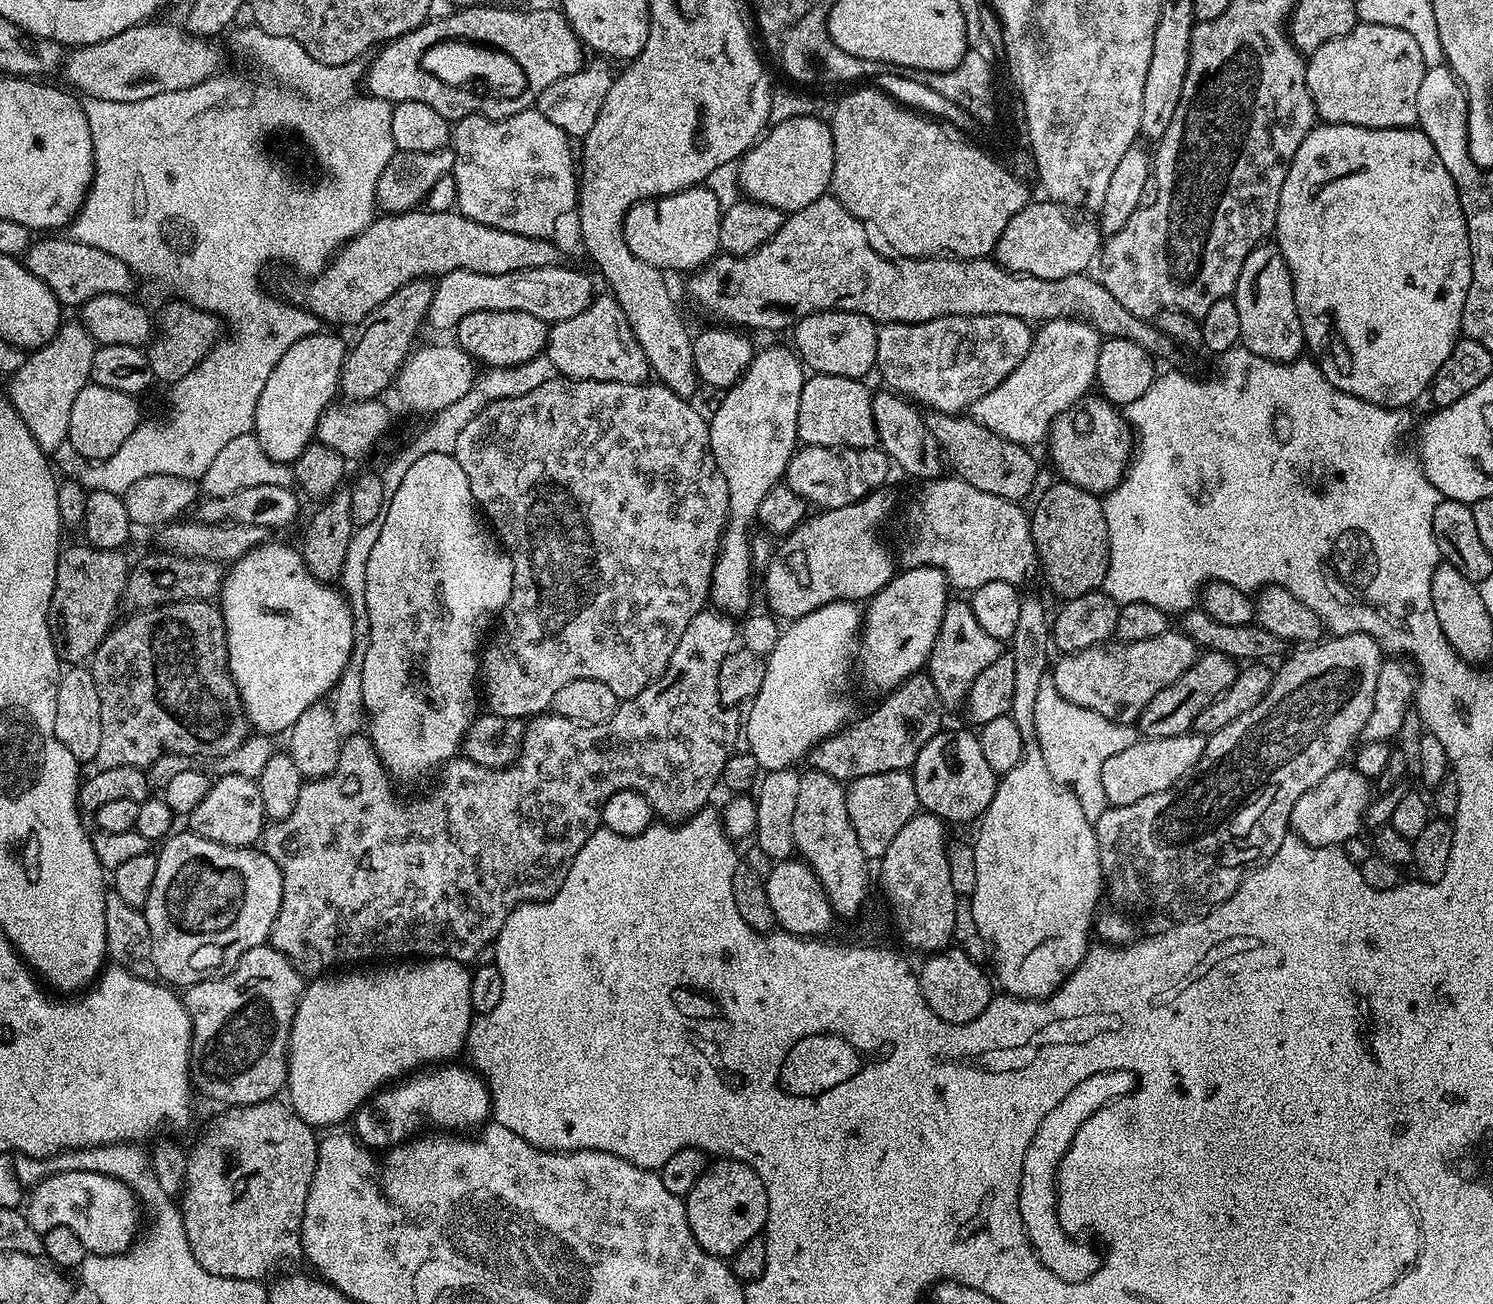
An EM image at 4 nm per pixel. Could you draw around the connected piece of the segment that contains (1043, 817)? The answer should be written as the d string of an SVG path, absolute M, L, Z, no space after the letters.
M1028 596L1023 597L1021 599L1018 612L1018 621L1017 625L1014 628L1014 634L1012 635L1010 641L1010 647L1012 647L1010 648L1010 654L1014 658L1014 698L1012 699L1009 716L1016 725L1018 734L1020 734L1022 754L1017 764L1014 765L1010 771L1003 773L1003 775L1001 775L999 779L997 779L996 789L994 790L994 798L990 798L990 806L987 808L983 816L981 816L978 821L978 827L980 827L980 829L977 830L976 840L974 839L974 843L972 844L972 849L974 850L974 870L978 870L978 883L976 883L974 886L974 890L972 891L972 895L970 897L970 903L972 906L972 913L974 914L974 922L976 923L976 925L978 926L978 930L982 934L982 938L984 939L985 944L987 944L990 949L990 961L992 960L993 966L996 967L996 976L994 972L995 983L997 985L999 985L998 983L1000 983L1001 986L1004 987L1001 989L1003 989L1003 991L1007 993L1007 995L1017 996L1019 1000L1042 1000L1045 996L1051 996L1053 992L1057 992L1060 988L1060 983L1062 983L1063 980L1065 980L1065 978L1067 978L1069 974L1072 971L1074 971L1074 969L1076 969L1076 967L1078 967L1080 963L1083 962L1084 957L1087 956L1088 949L1090 947L1090 941L1088 941L1088 932L1090 936L1090 933L1093 931L1094 928L1094 921L1097 919L1098 916L1098 911L1096 912L1096 903L1099 902L1100 896L1102 900L1102 889L1105 887L1105 882L1104 871L1100 869L1100 855L1098 854L1098 842L1096 841L1096 830L1093 821L1088 820L1086 818L1086 814L1082 814L1082 806L1078 806L1078 798L1075 796L1075 794L1073 794L1071 787L1069 787L1069 785L1066 784L1058 783L1058 781L1052 777L1052 771L1050 770L1050 766L1046 766L1046 758L1042 754L1042 750L1040 749L1040 743L1038 742L1037 738L1037 727L1034 724L1034 705L1038 698L1038 689L1041 686L1041 682L1044 681L1044 679L1046 679L1048 674L1048 669L1050 666L1050 660L1048 664L1048 650L1051 650L1052 648L1050 616L1047 616L1043 604L1038 599L1028 598Z

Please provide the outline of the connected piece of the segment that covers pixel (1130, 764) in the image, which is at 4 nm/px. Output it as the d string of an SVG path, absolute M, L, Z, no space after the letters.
M1183 732L1174 738L1137 738L1134 746L1126 746L1122 754L1114 754L1102 766L1102 790L1113 808L1130 806L1146 794L1158 794L1158 790L1170 790L1170 786L1187 776L1190 769L1202 758L1205 737L1198 732Z

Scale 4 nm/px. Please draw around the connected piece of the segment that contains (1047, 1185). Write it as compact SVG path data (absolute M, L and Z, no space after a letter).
M1116 1072L1116 1076L1096 1076L1096 1080L1084 1080L1084 1084L1076 1088L1076 1092L1062 1098L1062 1102L1054 1106L1056 1112L1052 1112L1048 1120L1042 1120L1038 1130L1034 1130L1034 1138L1030 1138L1030 1146L1026 1146L1026 1158L1022 1158L1022 1182L1018 1190L1018 1214L1022 1218L1022 1226L1026 1230L1037 1258L1042 1262L1042 1266L1046 1266L1046 1270L1050 1270L1050 1274L1054 1274L1054 1278L1059 1280L1060 1266L1064 1272L1068 1270L1066 1274L1070 1276L1072 1276L1072 1268L1080 1268L1080 1266L1074 1266L1072 1250L1068 1250L1070 1252L1070 1266L1068 1266L1068 1258L1064 1258L1060 1248L1065 1238L1054 1240L1054 1232L1060 1234L1062 1231L1058 1230L1060 1220L1054 1220L1056 1171L1060 1169L1062 1158L1070 1142L1074 1142L1074 1134L1078 1134L1082 1122L1086 1122L1086 1118L1102 1110L1104 1100L1108 1100L1108 1096L1120 1096L1120 1092L1128 1092L1128 1084L1132 1084L1132 1076L1124 1076L1124 1072Z

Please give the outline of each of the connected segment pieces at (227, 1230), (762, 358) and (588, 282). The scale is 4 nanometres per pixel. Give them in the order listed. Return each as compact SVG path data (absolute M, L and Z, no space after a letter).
M279 1099L228 1106L221 1112L224 1113L201 1134L192 1152L190 1148L187 1153L178 1211L190 1251L203 1269L222 1278L264 1282L272 1267L301 1259L302 1214L314 1176L318 1136L312 1125Z
M776 344L761 352L759 349L742 378L721 395L724 397L716 413L708 420L710 450L718 470L722 470L722 478L726 478L728 495L728 520L716 550L708 599L713 609L732 618L747 613L748 603L752 600L754 565L748 527L756 520L762 498L785 479L792 453L798 447L798 398L802 394L806 368L799 355L788 348Z
M560 267L527 268L510 274L478 274L470 270L447 272L435 285L427 323L452 330L459 320L466 318L466 314L474 314L478 310L518 310L534 314L534 318L542 318L546 322L574 318L574 314L582 314L594 299L592 280L576 268Z

